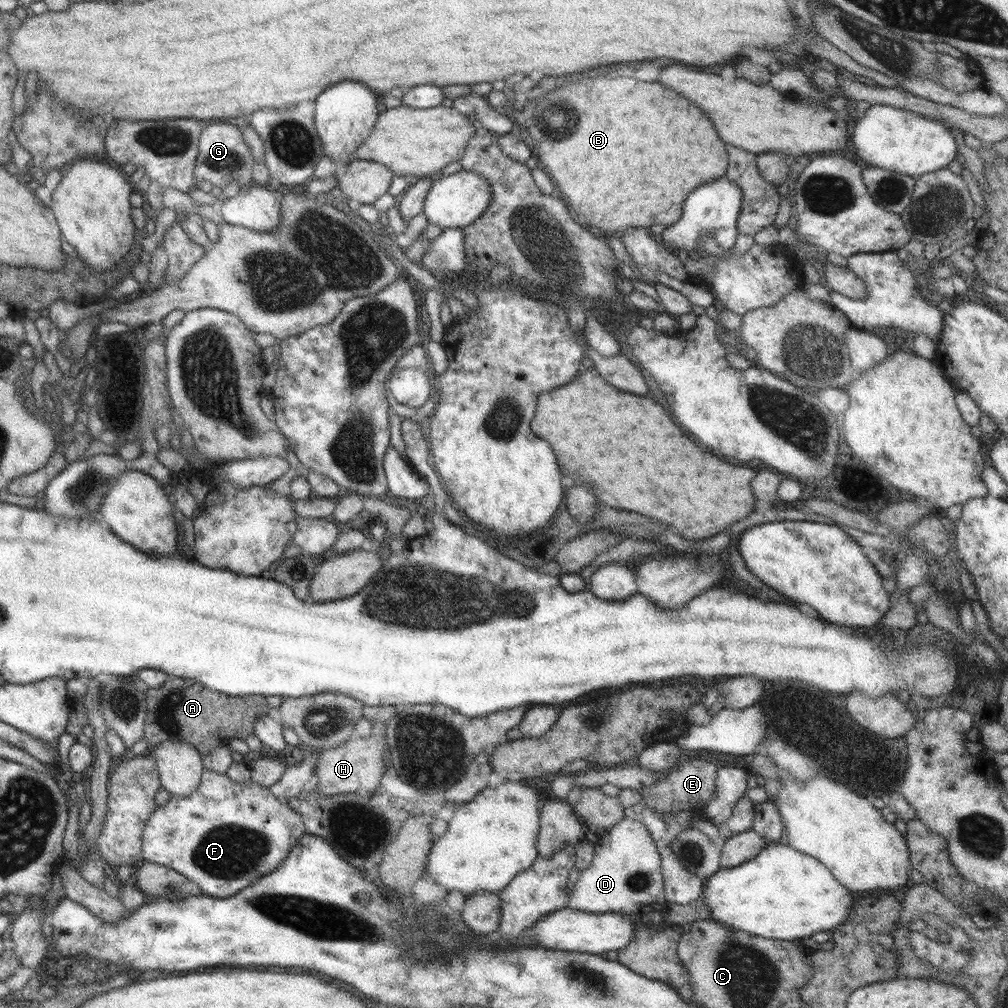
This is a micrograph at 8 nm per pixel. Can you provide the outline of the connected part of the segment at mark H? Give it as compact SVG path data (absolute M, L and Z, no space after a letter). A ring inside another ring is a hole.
M352 736L335 748L318 751L315 774L318 777L319 794L331 796L346 792L372 793L379 786L379 779L384 774L385 766L381 755L388 748L383 736L368 737Z

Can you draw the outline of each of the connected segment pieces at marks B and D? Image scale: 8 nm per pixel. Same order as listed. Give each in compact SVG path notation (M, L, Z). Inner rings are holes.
M623 76L613 80L591 78L591 82L583 80L554 88L548 98L540 98L532 114L533 126L526 128L525 135L540 166L551 177L562 198L567 198L565 202L583 214L591 226L609 235L619 235L629 227L649 229L653 224L673 224L681 216L687 194L724 176L728 165L725 144L703 114L677 92L671 92L671 88L661 88L653 82L637 82Z
M628 816L617 821L603 836L594 843L594 853L591 864L578 874L573 889L568 891L568 906L583 912L590 913L636 913L642 915L642 906L661 904L665 902L663 892L663 875L660 867L658 848L650 837L649 831L636 820Z

